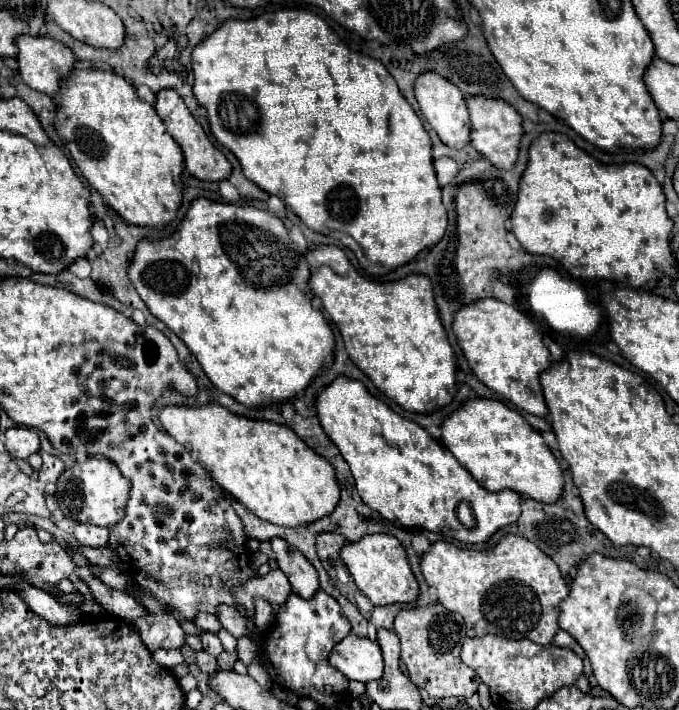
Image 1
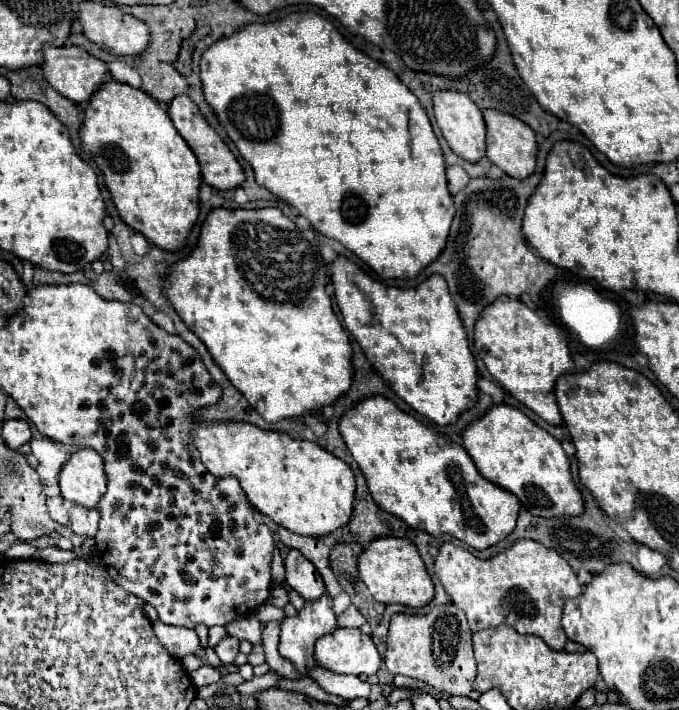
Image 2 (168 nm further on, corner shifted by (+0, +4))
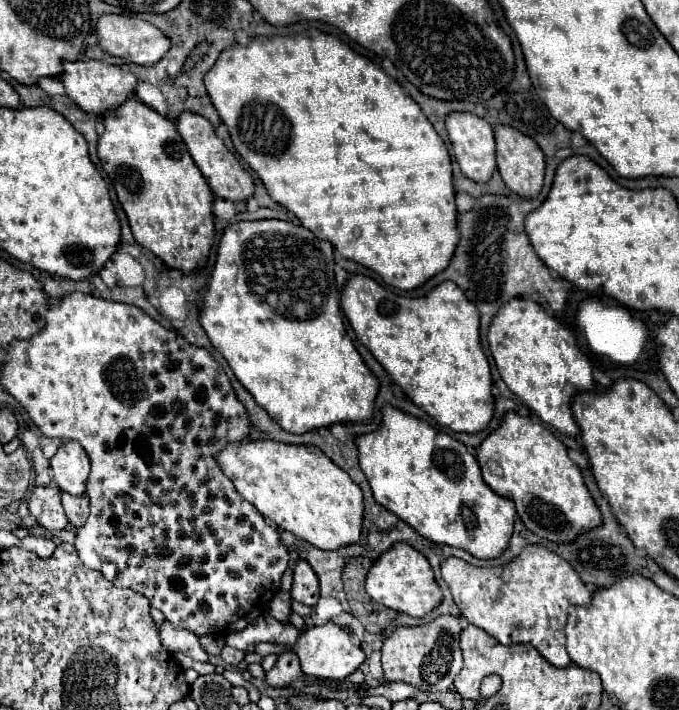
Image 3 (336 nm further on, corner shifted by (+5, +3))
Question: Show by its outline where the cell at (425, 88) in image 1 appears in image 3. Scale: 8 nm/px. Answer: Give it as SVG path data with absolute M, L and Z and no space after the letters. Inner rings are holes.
M455 111L449 113L445 119L445 131L447 137L451 141L455 159L461 167L461 171L473 179L473 181L487 181L493 171L495 171L495 139L493 139L493 127L479 115L473 113L465 113L465 111Z

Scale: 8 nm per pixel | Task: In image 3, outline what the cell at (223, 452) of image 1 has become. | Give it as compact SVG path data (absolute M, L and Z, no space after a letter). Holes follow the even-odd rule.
M245 439L239 443L239 447L229 445L213 457L217 457L217 465L233 481L235 489L279 529L285 529L319 549L337 549L359 541L363 521L363 493L359 485L355 485L351 477L341 467L333 465L333 461L329 461L329 457L325 457L325 453L321 453L321 449L315 445L287 445L269 439Z

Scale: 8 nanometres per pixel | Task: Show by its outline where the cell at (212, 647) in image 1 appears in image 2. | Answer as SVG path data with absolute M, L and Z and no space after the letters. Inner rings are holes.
M226 636L218 646L216 646L216 654L218 658L224 662L224 664L232 664L236 654L238 654L238 646L240 646L240 640L238 638L232 638L232 636Z

